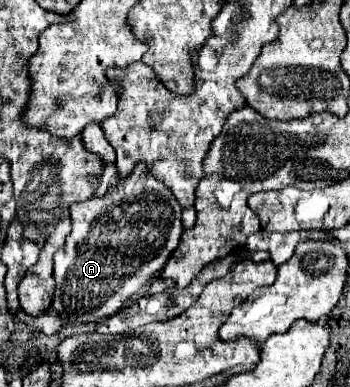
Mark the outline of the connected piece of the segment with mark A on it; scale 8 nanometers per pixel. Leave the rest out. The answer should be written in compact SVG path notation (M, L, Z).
M136 163L126 179L118 185L110 187L102 197L92 197L82 203L74 203L70 207L72 215L72 231L66 237L66 243L54 255L54 309L56 311L72 311L66 321L102 321L108 315L114 315L122 303L136 293L156 271L160 271L168 259L168 255L178 247L178 239L182 235L182 207L160 183L152 171L148 171L146 163Z

